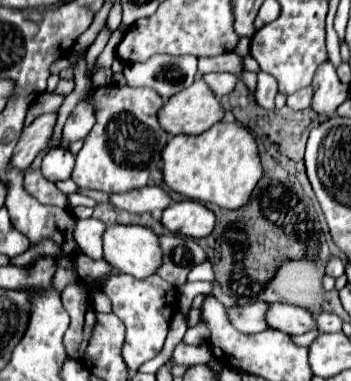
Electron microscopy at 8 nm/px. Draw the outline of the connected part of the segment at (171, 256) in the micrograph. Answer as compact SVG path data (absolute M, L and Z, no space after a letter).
M164 235L160 237L160 245L164 247L164 263L158 275L176 289L186 283L186 277L194 265L208 259L204 249L192 237Z

